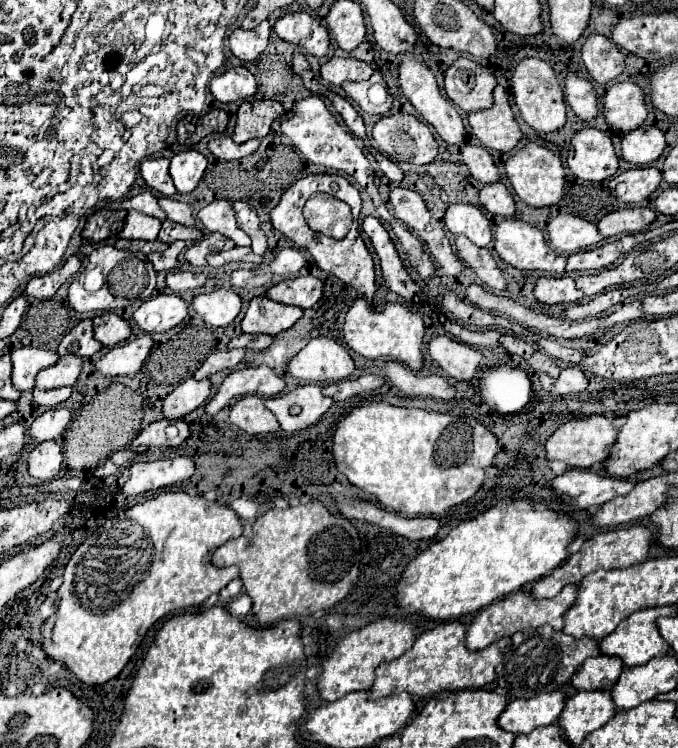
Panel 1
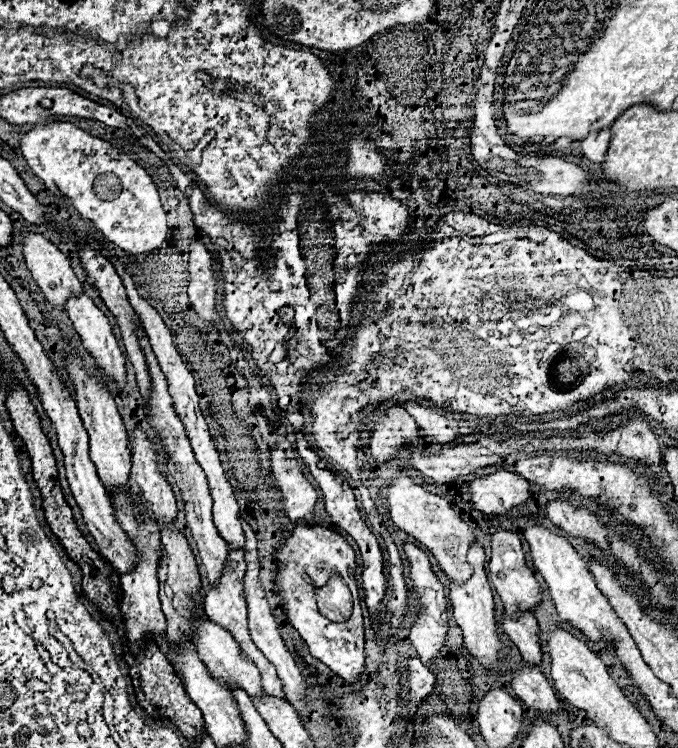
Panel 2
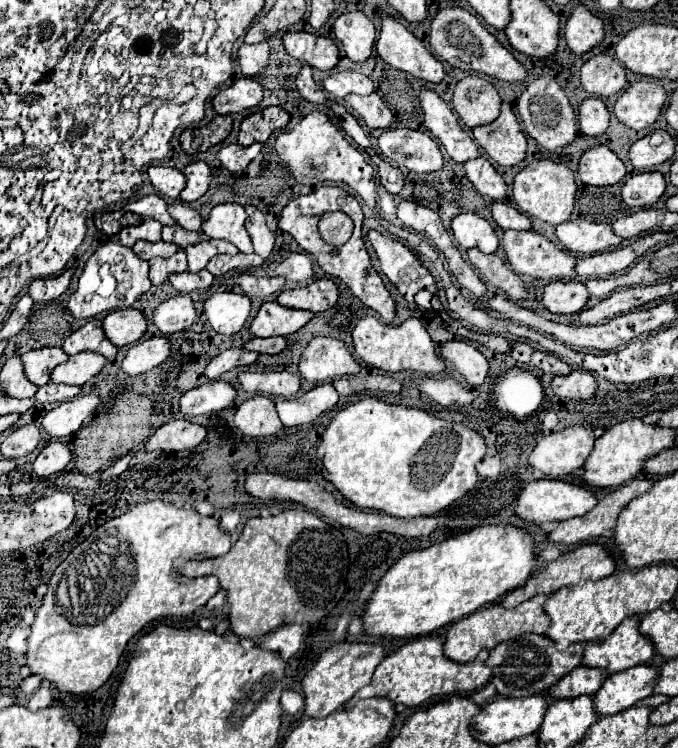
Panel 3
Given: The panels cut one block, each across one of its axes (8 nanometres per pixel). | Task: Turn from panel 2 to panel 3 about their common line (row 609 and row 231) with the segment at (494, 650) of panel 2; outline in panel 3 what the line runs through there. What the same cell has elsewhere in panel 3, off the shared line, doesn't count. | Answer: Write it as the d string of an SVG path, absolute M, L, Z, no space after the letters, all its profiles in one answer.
M472 212L458 214L452 220L452 232L462 250L478 248L480 252L492 254L498 248L496 232L492 230L490 222L480 218L478 214L472 214Z

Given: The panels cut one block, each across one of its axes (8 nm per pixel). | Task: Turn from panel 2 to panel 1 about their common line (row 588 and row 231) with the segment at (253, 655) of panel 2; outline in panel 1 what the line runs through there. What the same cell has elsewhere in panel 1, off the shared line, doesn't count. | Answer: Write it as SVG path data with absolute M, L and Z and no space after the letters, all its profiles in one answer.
M214 200L198 212L200 222L208 232L218 232L236 242L236 246L250 246L250 238L242 232L234 218L234 208L230 200Z

